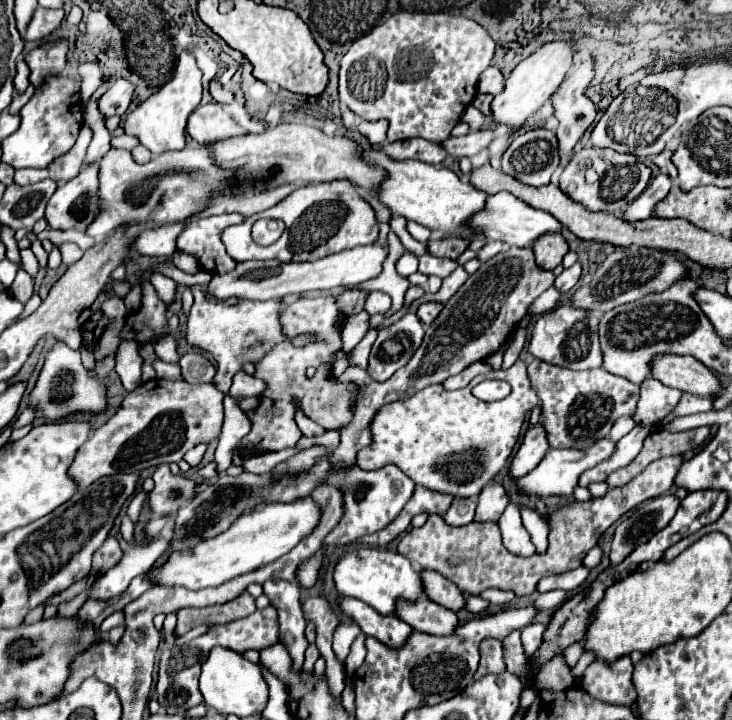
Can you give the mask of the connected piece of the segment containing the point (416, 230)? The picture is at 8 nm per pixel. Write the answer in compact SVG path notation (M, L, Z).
M407 221L407 231L409 231L413 239L417 239L421 243L427 243L429 237L431 237L431 231L427 231L427 227L419 227L419 223L414 221Z

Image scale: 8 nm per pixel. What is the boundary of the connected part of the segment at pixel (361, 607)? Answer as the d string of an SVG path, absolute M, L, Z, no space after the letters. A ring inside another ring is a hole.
M345 597L341 601L341 611L343 615L351 617L351 621L355 621L365 635L373 635L389 647L401 647L413 631L397 615L379 615L379 611L373 607L351 597Z

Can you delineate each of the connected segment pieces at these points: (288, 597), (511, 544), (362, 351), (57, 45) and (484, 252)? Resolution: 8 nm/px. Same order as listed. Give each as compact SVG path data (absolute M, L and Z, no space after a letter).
M269 579L263 583L263 593L269 597L271 605L277 611L277 623L279 623L279 643L283 643L291 655L293 667L301 669L303 655L307 649L307 639L303 635L305 631L305 619L301 613L299 603L299 587L291 585L289 581Z
M509 505L505 509L505 513L499 519L499 527L501 527L501 535L503 535L503 545L521 557L529 557L535 553L535 545L527 533L527 529L521 523L521 515L517 505Z
M370 329L367 332L367 335L363 337L363 341L361 341L361 343L355 347L355 351L353 351L351 365L359 365L359 367L367 369L371 345L373 345L373 341L376 340L378 333L379 330L377 329Z
M65 39L49 41L31 49L25 55L25 61L31 69L31 83L39 87L47 75L61 73L67 61L67 51L69 51L69 43Z
M486 241L484 247L478 252L477 259L481 262L487 262L495 257L502 249L502 243L499 241Z

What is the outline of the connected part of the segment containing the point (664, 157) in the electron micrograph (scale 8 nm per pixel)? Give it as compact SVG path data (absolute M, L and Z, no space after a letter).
M665 149L663 153L659 153L659 155L653 159L653 163L655 163L657 167L665 167L665 169L669 171L669 177L671 177L673 181L677 181L677 171L675 171L675 165L671 163L671 155L673 155L673 151Z

